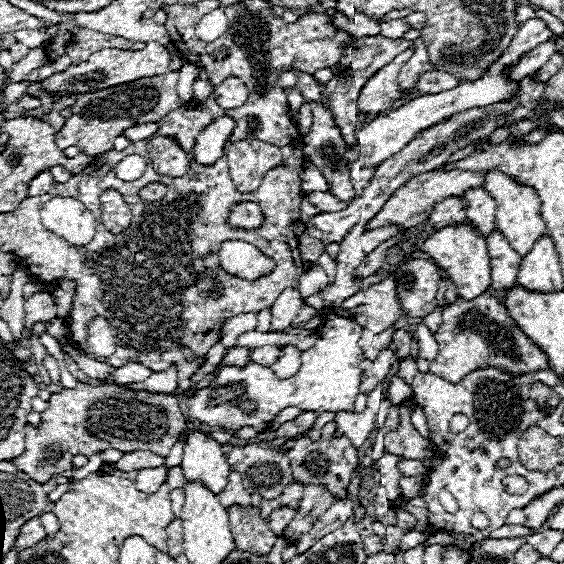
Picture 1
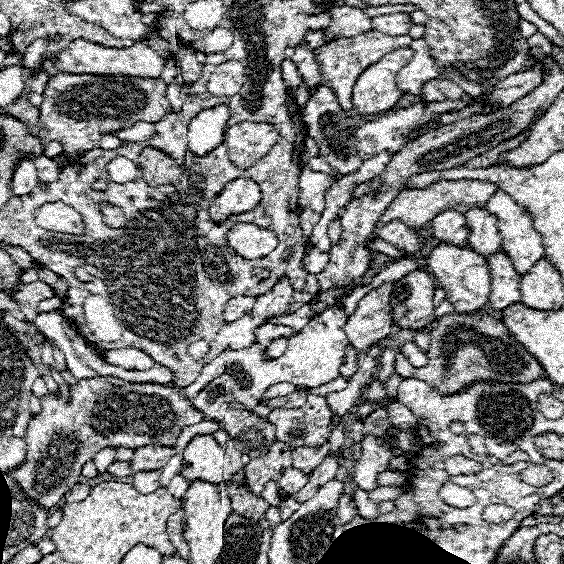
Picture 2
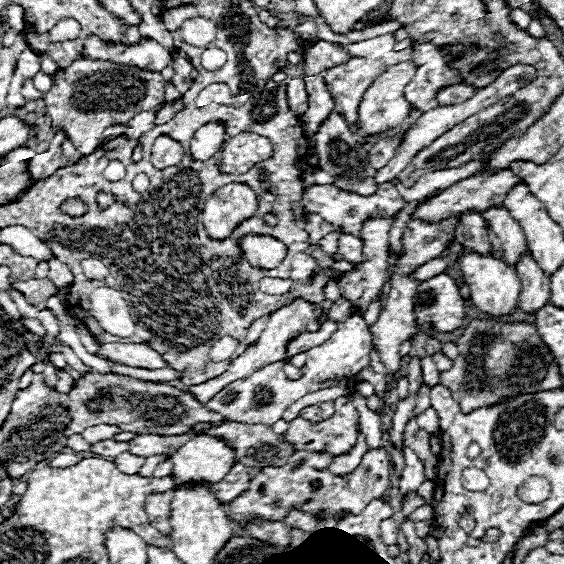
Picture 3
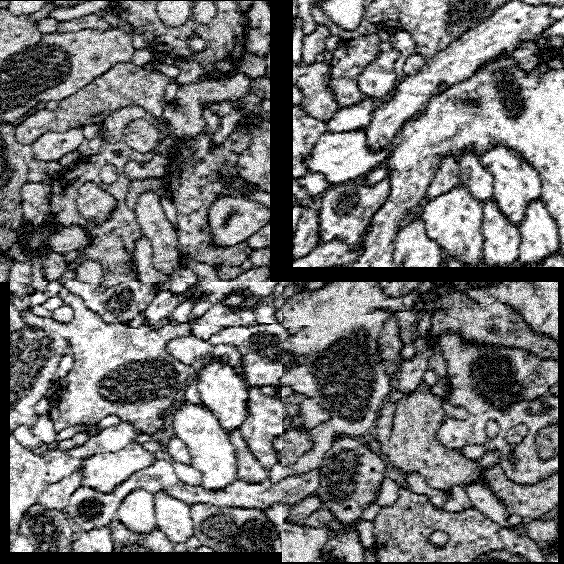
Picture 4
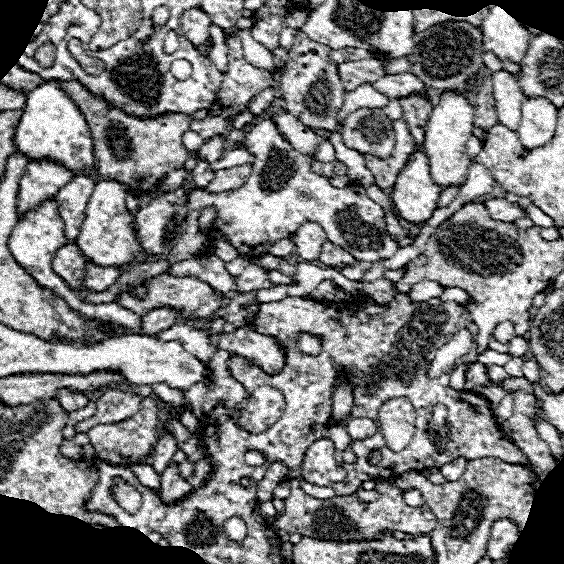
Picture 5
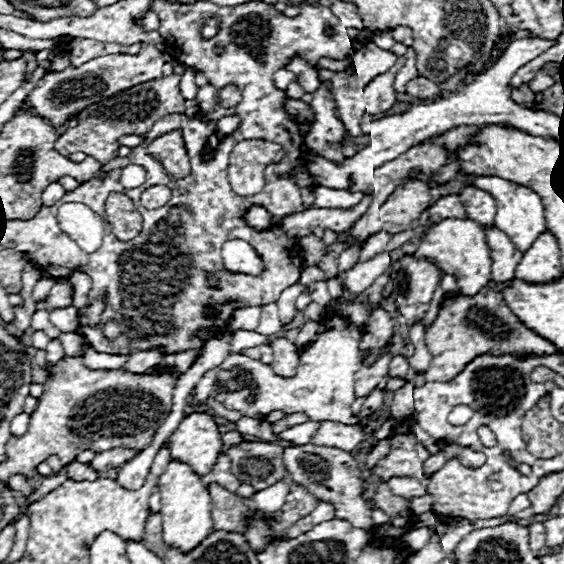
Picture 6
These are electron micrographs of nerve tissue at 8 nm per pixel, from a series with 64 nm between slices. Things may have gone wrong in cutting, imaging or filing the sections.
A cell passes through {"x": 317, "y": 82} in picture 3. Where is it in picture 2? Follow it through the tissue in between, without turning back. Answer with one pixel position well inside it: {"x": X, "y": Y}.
{"x": 311, "y": 74}

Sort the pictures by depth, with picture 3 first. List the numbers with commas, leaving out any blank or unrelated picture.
3, 2, 1, 6, 5, 4

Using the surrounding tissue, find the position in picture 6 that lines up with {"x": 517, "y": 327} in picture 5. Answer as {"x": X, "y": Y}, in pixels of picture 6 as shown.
{"x": 46, "y": 356}

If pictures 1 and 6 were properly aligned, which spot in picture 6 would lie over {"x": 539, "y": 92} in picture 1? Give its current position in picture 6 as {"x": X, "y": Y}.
{"x": 525, "y": 111}

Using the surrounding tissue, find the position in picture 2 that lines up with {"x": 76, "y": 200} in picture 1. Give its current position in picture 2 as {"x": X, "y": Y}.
{"x": 67, "y": 200}

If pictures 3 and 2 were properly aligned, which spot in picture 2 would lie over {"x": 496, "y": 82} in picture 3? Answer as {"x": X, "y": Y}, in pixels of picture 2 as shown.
{"x": 492, "y": 89}

